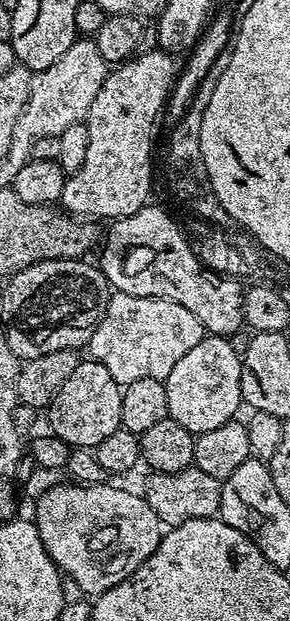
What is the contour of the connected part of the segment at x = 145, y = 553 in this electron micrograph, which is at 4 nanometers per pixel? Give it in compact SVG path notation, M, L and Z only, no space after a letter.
M59 483L54 485L50 490L46 490L41 497L37 498L36 504L32 514L32 520L38 526L40 531L40 539L44 543L44 547L48 551L48 555L54 560L55 567L58 568L59 573L65 575L71 582L74 582L76 587L82 591L87 598L97 599L104 591L108 591L112 587L119 585L124 579L128 579L137 571L141 565L156 551L156 547L160 547L162 542L162 535L164 526L160 518L156 515L156 511L152 511L152 507L148 507L145 496L134 493L129 493L126 489L121 489L118 485L65 485Z

